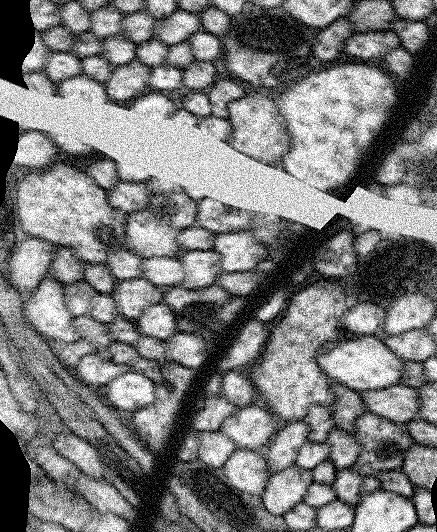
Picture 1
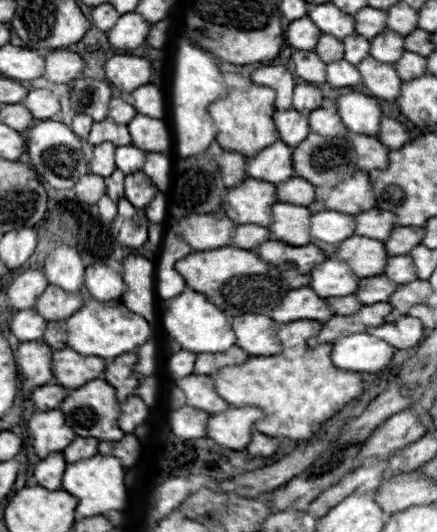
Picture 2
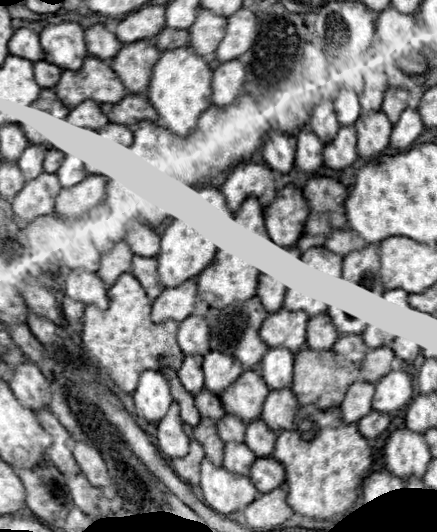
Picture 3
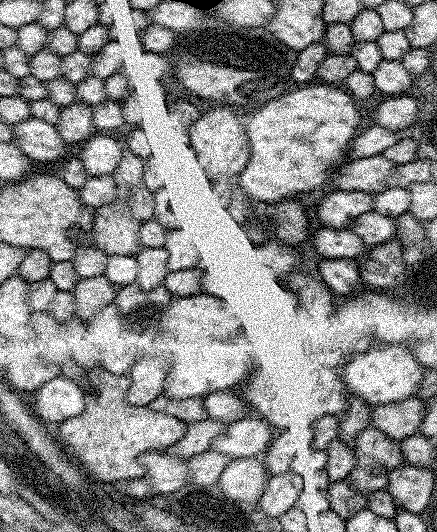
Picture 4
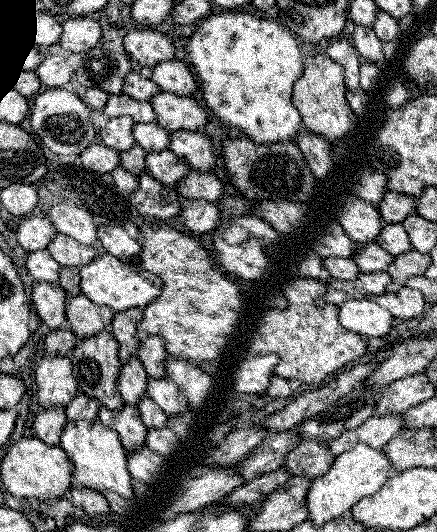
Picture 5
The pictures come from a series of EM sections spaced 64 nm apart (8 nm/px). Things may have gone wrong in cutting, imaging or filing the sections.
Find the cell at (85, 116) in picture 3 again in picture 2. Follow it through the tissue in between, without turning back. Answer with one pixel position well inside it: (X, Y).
(136, 413)

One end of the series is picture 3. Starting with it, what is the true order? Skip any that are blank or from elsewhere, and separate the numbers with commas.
3, 4, 1, 5, 2

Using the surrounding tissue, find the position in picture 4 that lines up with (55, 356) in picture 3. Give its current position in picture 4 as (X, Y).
(91, 509)

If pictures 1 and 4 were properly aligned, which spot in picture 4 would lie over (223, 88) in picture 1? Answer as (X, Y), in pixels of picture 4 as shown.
(177, 110)

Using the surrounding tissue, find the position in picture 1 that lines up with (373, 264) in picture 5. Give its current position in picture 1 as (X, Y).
(119, 336)

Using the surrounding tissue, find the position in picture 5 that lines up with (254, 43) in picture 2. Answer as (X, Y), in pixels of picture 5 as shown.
(327, 19)

